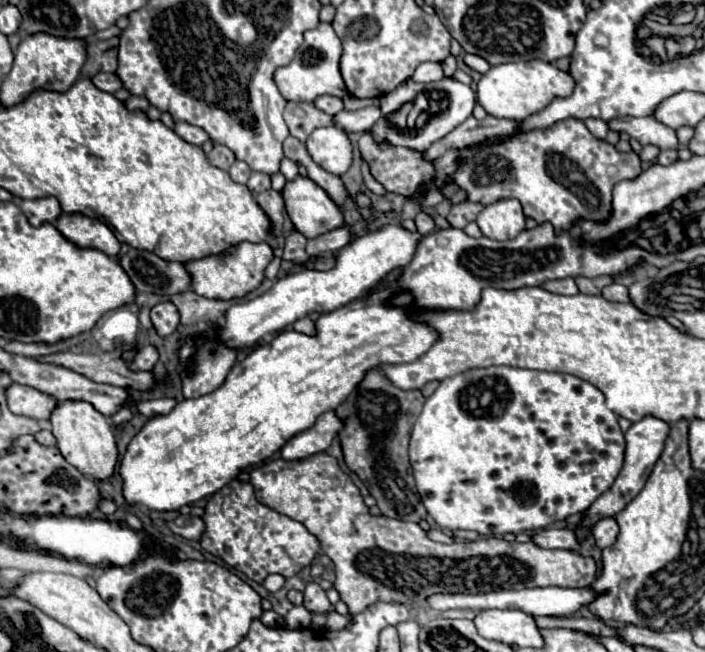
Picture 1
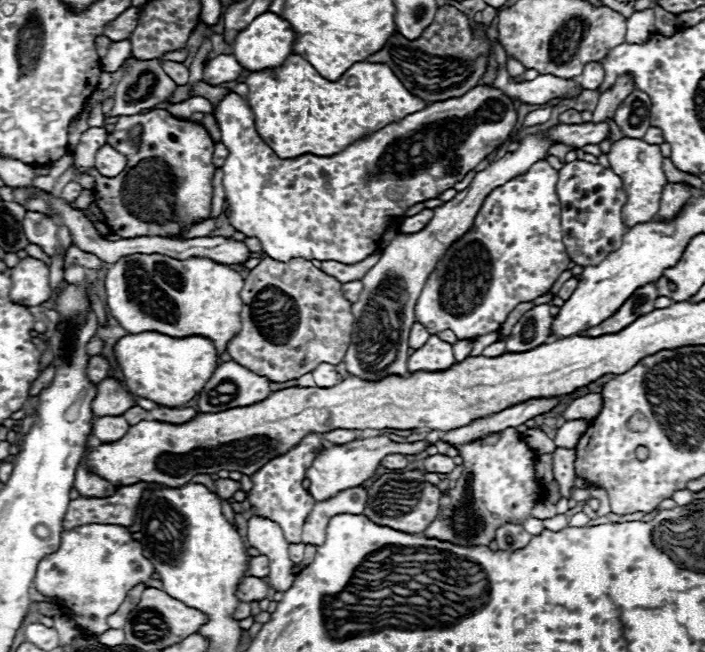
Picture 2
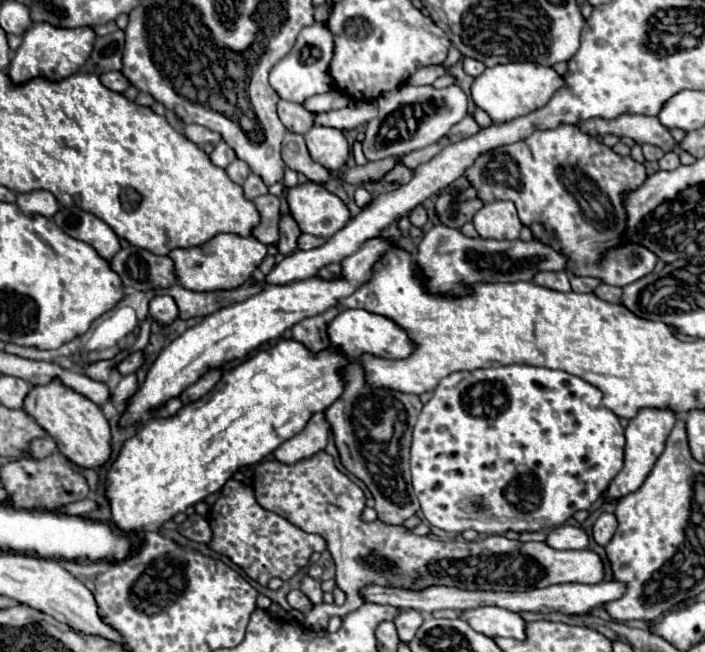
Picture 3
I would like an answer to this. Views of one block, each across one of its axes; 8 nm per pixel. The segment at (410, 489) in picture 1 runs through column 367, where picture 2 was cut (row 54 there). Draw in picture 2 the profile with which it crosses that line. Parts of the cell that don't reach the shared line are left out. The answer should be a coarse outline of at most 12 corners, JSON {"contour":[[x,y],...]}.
{"contour":[[454,6],[418,40],[396,32],[388,64],[426,102],[466,94],[486,72],[486,34]]}

